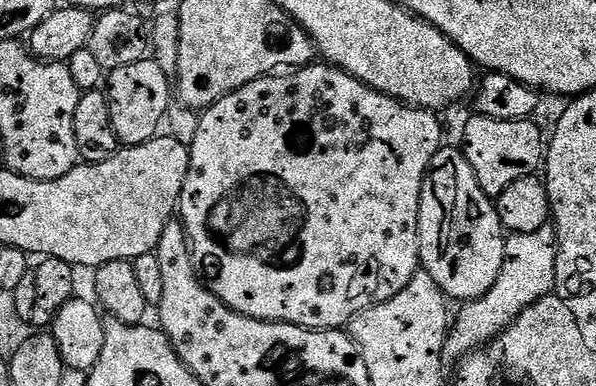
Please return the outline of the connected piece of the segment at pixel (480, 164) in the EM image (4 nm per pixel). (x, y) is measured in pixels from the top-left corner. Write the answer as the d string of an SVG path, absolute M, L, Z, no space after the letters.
M478 114L472 117L463 128L461 151L469 166L473 166L473 174L477 174L485 195L498 198L517 178L534 176L540 171L545 160L545 132L543 136L534 119L505 122Z

